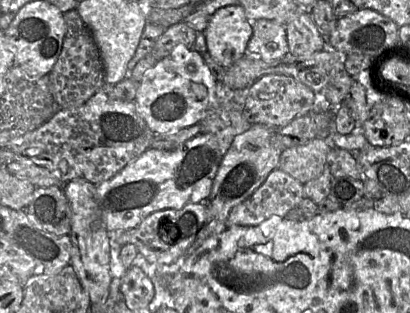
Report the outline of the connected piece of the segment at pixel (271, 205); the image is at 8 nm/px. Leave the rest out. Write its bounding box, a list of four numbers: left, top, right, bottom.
[224,168,304,226]

